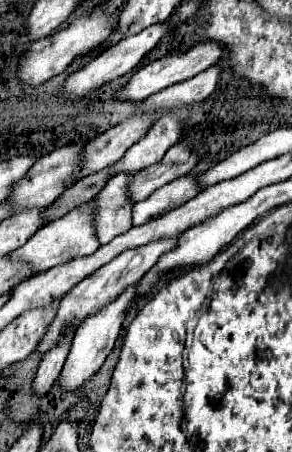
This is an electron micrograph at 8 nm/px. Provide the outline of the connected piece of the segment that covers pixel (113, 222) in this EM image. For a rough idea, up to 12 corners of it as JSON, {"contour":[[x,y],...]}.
{"contour":[[136,172],[116,174],[96,196],[96,234],[108,244],[132,228],[128,184]]}

